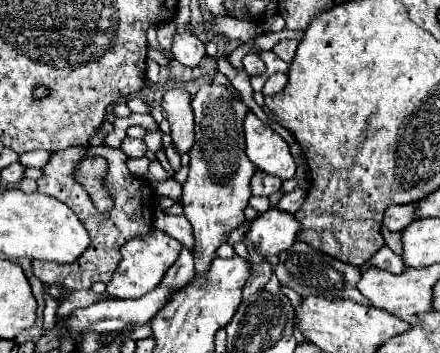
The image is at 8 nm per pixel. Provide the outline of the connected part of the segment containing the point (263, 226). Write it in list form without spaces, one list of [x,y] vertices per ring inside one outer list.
[[[269,208],[257,220],[253,220],[247,236],[255,244],[259,256],[281,254],[291,248],[301,232],[301,224],[295,222],[295,216],[279,208]]]

